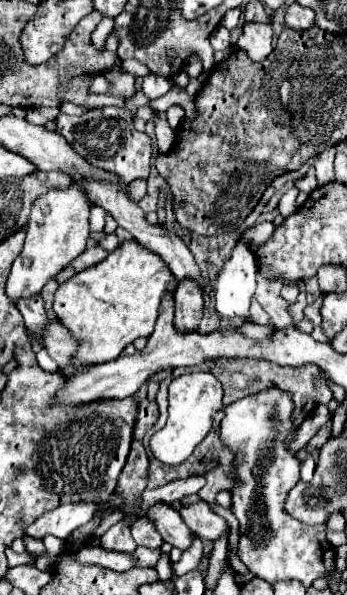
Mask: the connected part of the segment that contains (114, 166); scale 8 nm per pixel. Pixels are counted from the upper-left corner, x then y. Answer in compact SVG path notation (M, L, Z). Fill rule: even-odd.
M99 107L91 109L81 117L69 117L61 113L57 119L57 133L61 133L73 151L87 159L89 165L109 171L121 179L121 183L131 183L133 179L147 179L151 167L151 141L145 133L135 133L133 117L127 107Z

